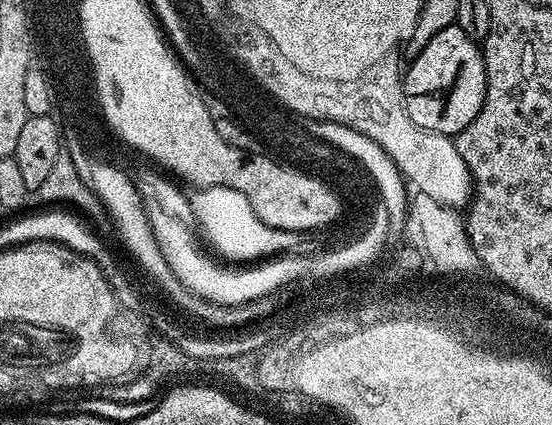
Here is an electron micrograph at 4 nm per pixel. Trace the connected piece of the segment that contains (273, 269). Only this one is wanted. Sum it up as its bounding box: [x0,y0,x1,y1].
[144,203,300,307]

